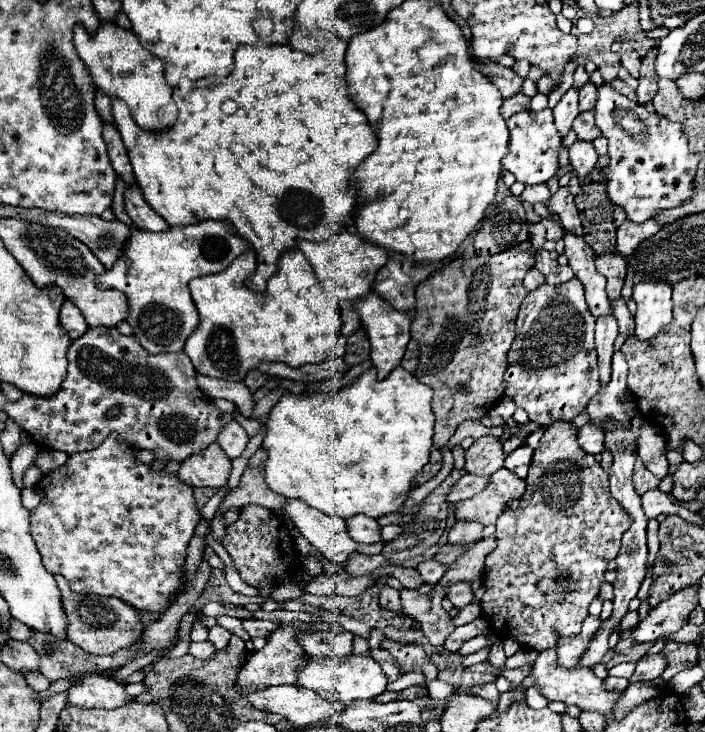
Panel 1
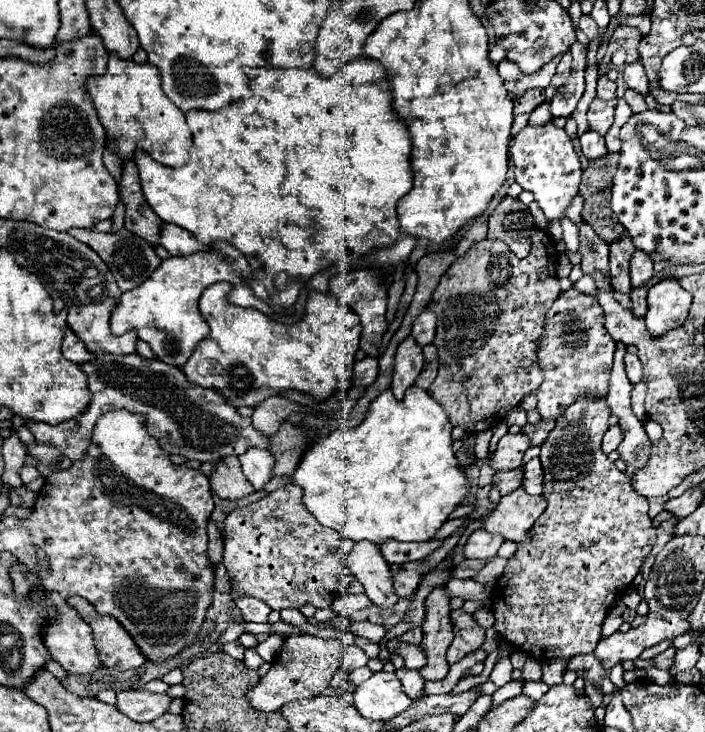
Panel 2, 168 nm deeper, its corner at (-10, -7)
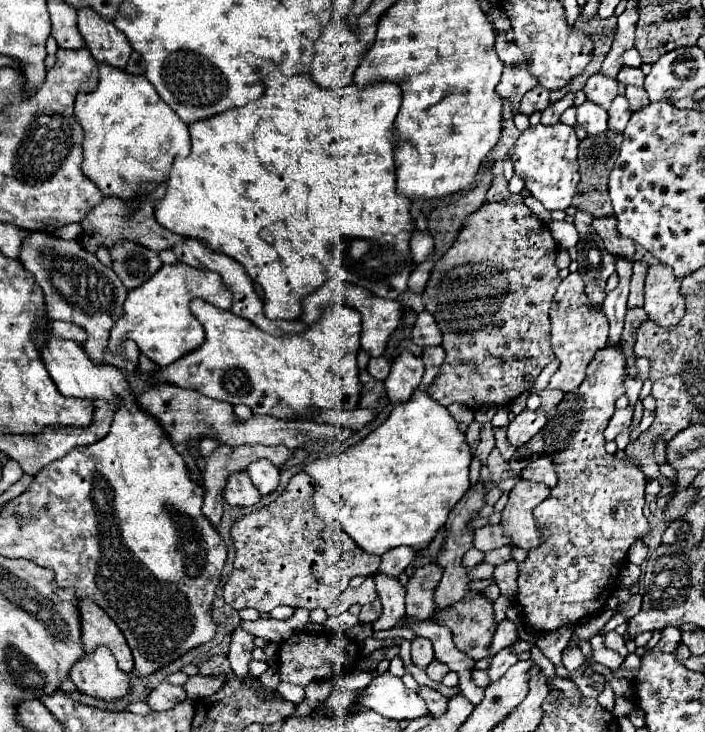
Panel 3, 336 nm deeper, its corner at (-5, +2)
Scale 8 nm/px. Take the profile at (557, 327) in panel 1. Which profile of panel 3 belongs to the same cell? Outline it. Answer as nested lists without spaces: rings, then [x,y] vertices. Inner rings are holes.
[[[574,272],[574,274],[568,274],[560,282],[560,286],[554,294],[554,300],[550,306],[550,322],[552,322],[550,344],[552,344],[554,356],[560,362],[560,366],[552,374],[548,386],[562,390],[562,392],[572,392],[580,386],[590,360],[594,360],[596,352],[602,350],[608,342],[608,318],[606,318],[606,314],[602,314],[602,310],[594,310],[586,302],[582,278]]]

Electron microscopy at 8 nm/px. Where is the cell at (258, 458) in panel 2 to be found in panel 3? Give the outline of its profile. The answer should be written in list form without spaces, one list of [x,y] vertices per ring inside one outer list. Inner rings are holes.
[[[262,458],[258,462],[252,462],[246,468],[246,472],[252,478],[254,486],[260,490],[260,494],[268,494],[268,492],[276,490],[280,472],[278,472],[278,468],[272,462],[266,462],[266,458]]]

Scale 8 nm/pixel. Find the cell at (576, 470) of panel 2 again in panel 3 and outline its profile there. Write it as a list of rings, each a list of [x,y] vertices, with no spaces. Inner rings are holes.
[[[606,346],[604,350],[600,350],[596,354],[596,358],[590,362],[588,370],[586,370],[586,378],[582,380],[582,384],[578,386],[578,390],[572,390],[564,396],[564,400],[556,406],[556,410],[550,414],[544,430],[542,430],[542,440],[544,440],[544,454],[554,462],[554,468],[556,468],[556,474],[558,474],[558,486],[554,486],[548,494],[548,498],[544,502],[540,502],[536,508],[534,508],[534,518],[540,526],[540,532],[544,534],[542,536],[542,542],[540,546],[528,550],[528,558],[524,562],[518,564],[518,596],[516,596],[516,606],[520,608],[522,612],[522,620],[526,626],[530,626],[536,634],[546,634],[546,632],[554,632],[566,624],[580,624],[582,620],[586,620],[588,616],[592,618],[596,612],[604,610],[606,606],[606,600],[616,592],[618,588],[618,576],[626,564],[626,554],[628,554],[628,548],[636,542],[636,540],[642,540],[648,532],[650,532],[650,524],[646,520],[646,516],[642,514],[642,508],[644,508],[644,486],[646,486],[646,478],[640,470],[636,470],[634,466],[628,466],[624,460],[618,460],[614,454],[608,454],[604,450],[604,428],[608,424],[608,420],[612,418],[614,414],[614,402],[624,394],[624,376],[626,376],[626,360],[624,360],[624,354],[612,346]]]

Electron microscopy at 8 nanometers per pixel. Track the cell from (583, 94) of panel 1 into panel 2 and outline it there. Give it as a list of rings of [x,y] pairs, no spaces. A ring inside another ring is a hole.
[[[601,75],[597,81],[597,97],[599,99],[613,99],[615,91],[617,91],[615,81],[611,81],[607,75]]]

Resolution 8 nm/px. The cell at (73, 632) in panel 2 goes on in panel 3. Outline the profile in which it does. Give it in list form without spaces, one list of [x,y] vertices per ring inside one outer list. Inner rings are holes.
[[[106,646],[82,654],[70,668],[70,680],[78,690],[104,700],[122,698],[130,688],[130,678],[116,666],[116,660]]]

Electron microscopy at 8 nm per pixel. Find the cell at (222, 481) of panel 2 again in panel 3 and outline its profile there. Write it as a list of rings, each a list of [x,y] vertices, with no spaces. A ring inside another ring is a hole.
[[[242,470],[238,474],[230,474],[224,486],[224,500],[230,506],[254,506],[260,500],[262,494],[254,490],[254,484],[250,476]]]

